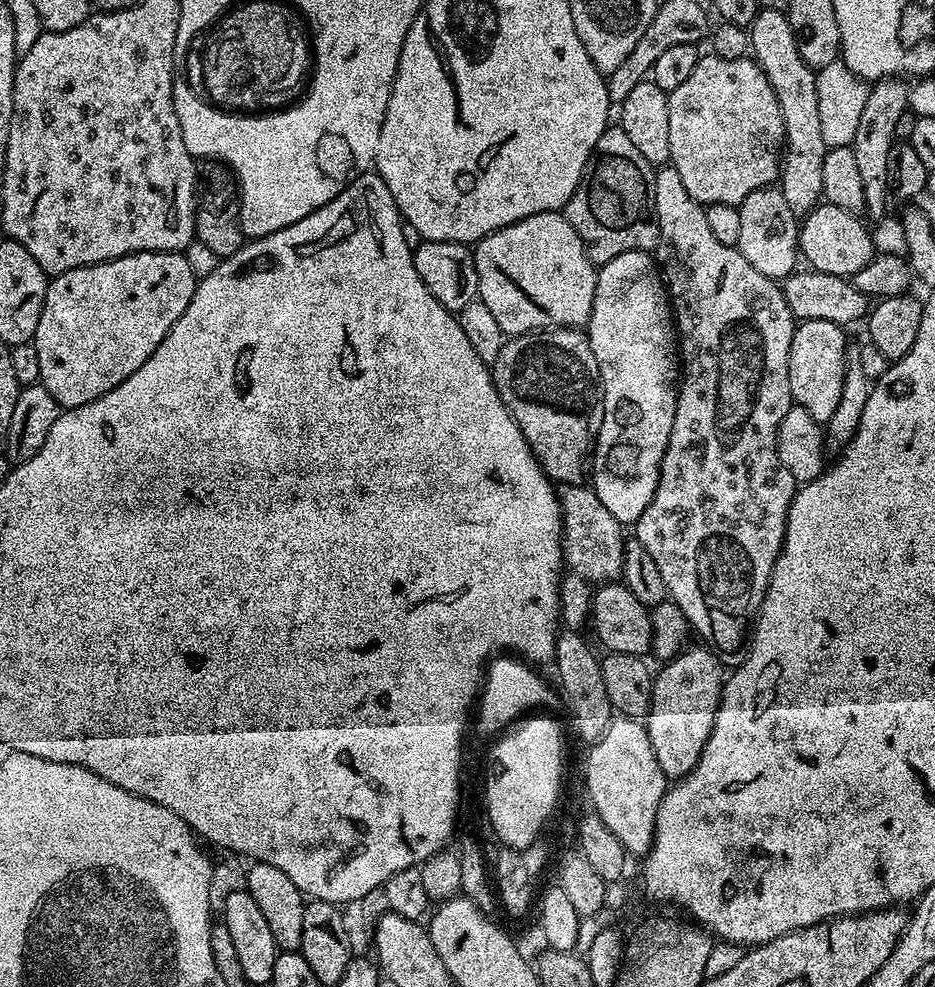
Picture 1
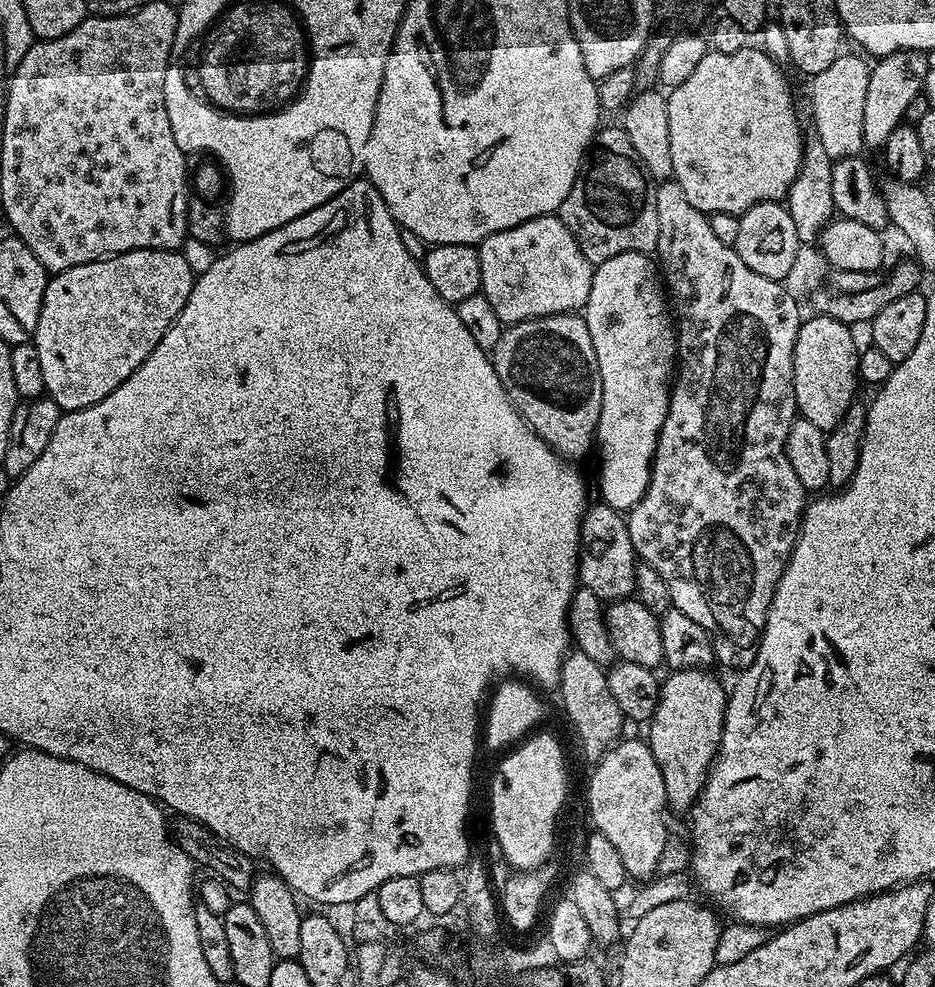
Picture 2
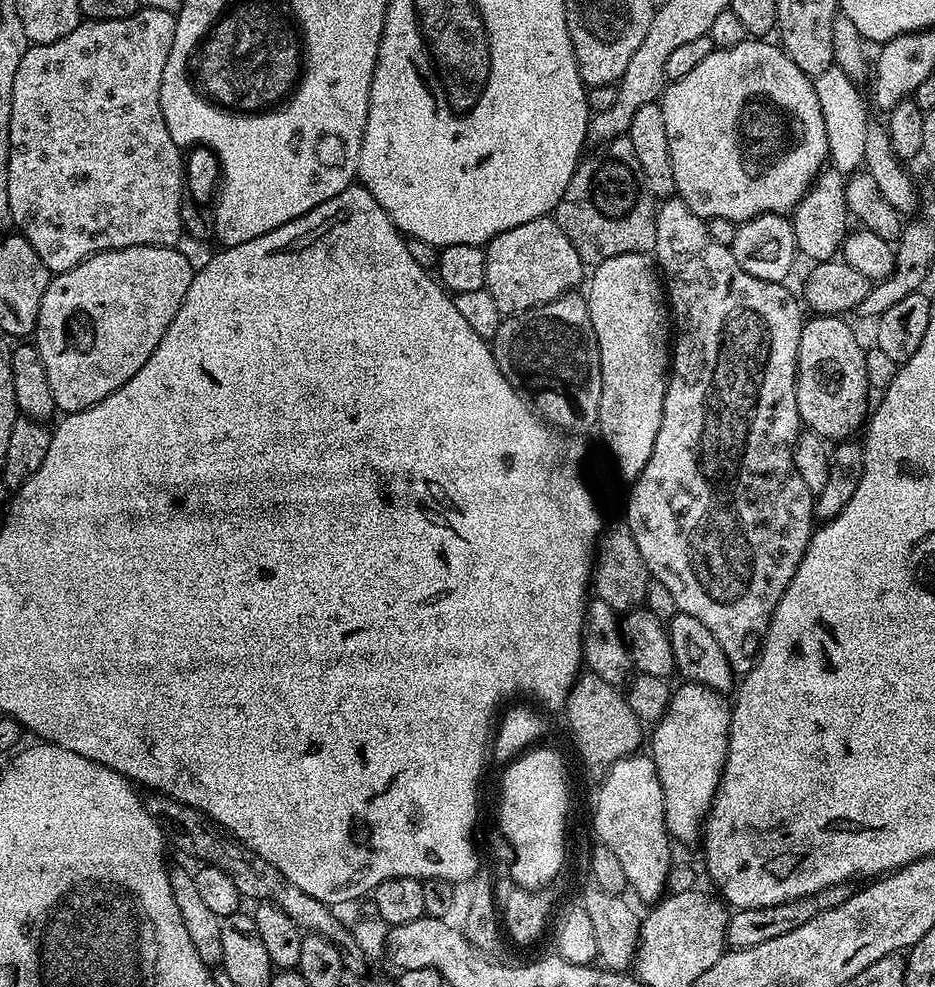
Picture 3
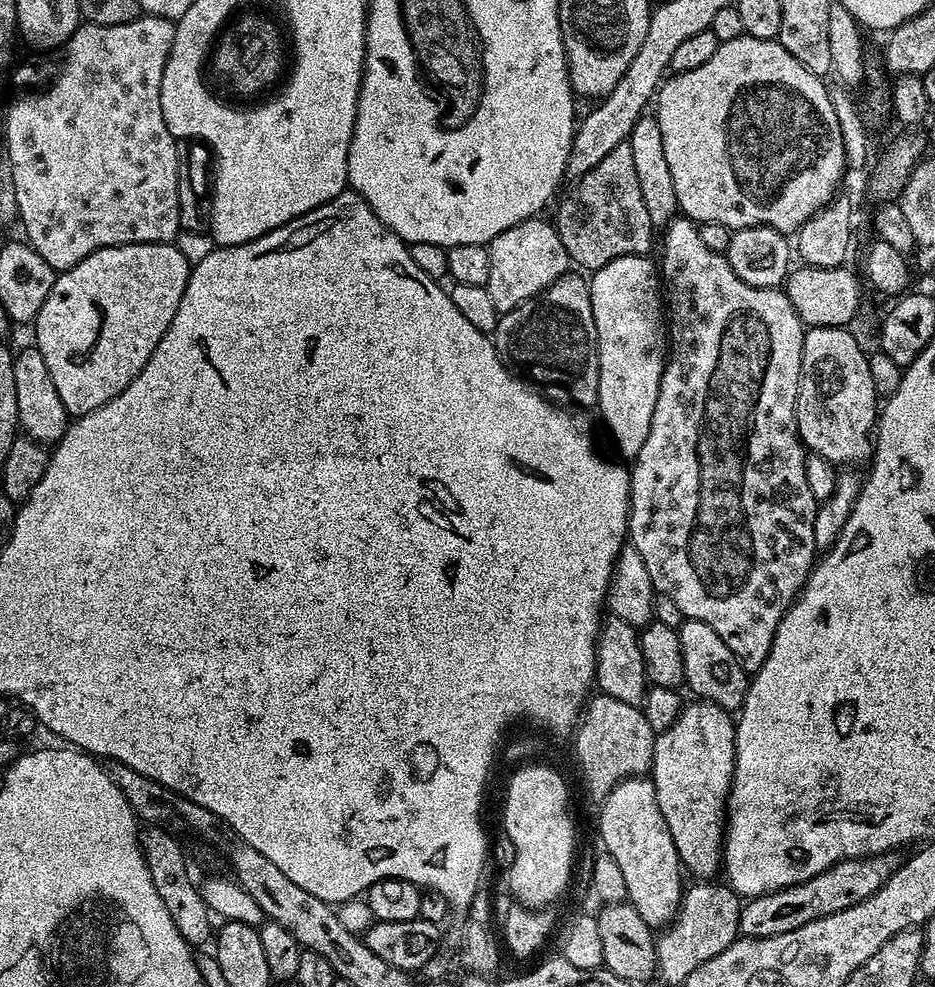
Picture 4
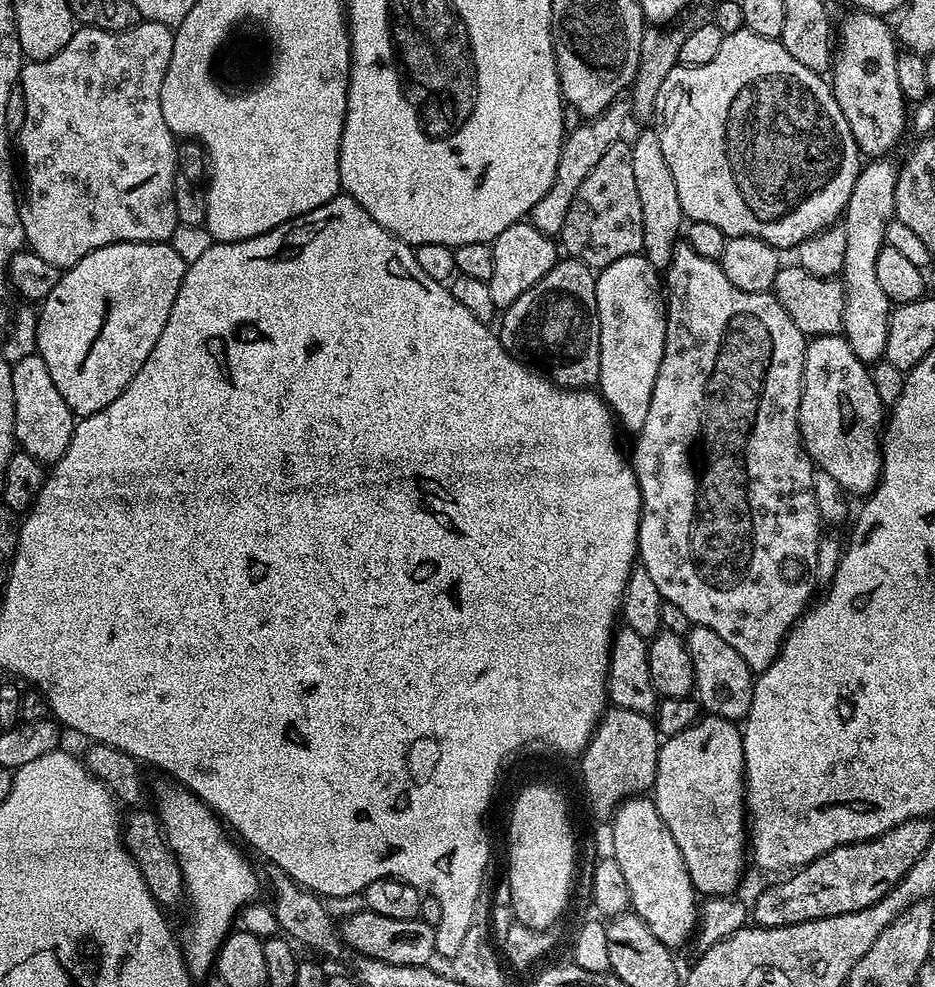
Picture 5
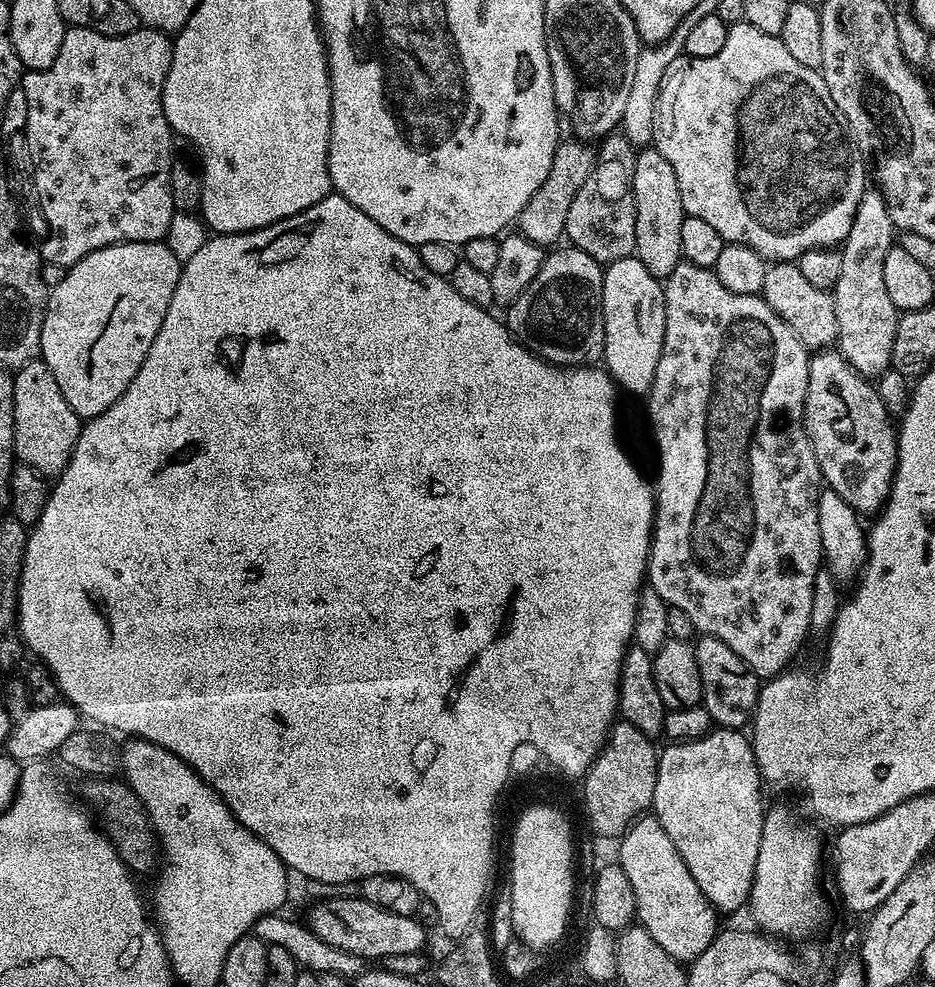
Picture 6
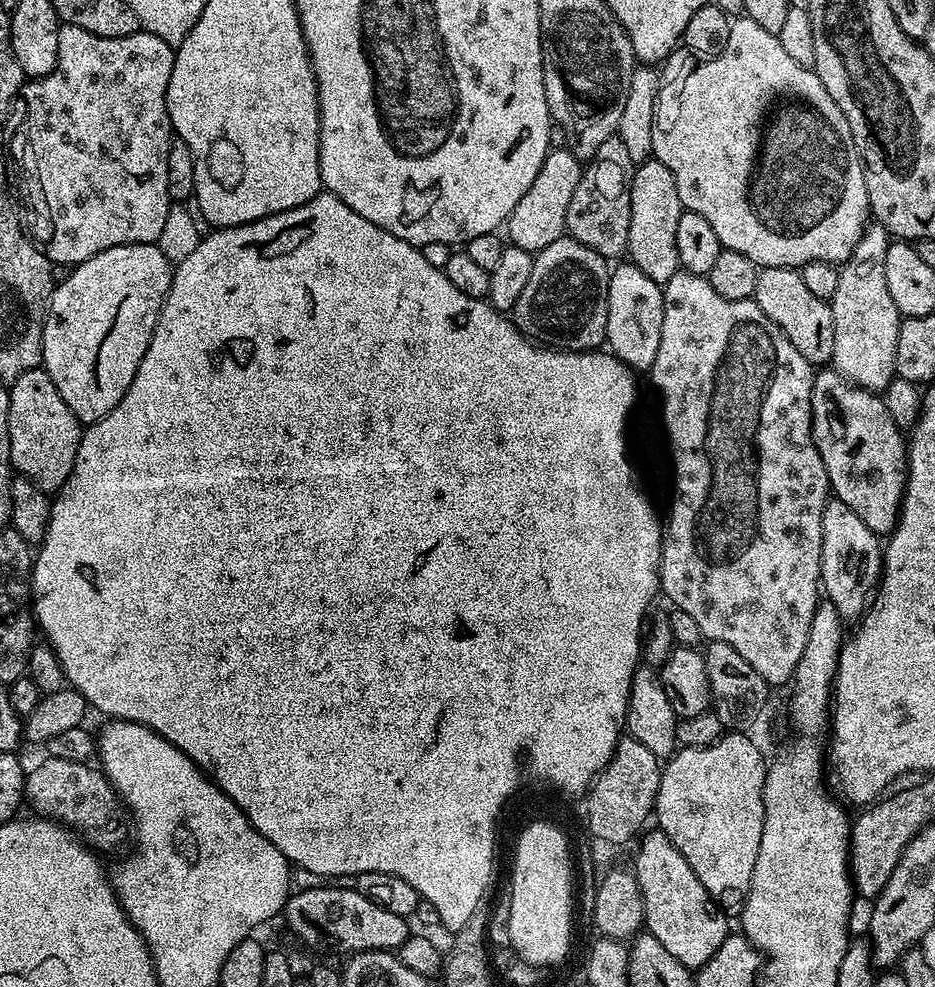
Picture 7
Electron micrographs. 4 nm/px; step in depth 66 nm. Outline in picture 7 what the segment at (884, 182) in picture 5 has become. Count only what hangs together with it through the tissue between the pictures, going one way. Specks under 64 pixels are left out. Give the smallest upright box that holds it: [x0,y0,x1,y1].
[831,222,902,393]

